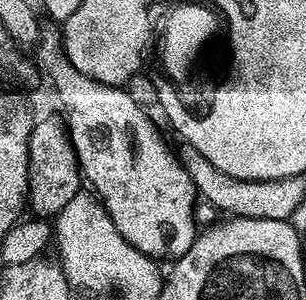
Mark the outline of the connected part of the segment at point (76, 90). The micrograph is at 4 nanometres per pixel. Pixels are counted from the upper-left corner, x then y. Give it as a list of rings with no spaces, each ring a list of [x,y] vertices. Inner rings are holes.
[[[51,20],[41,25],[40,38],[34,47],[34,61],[47,81],[48,78],[52,81],[52,86],[56,89],[61,104],[64,105],[62,114],[66,119],[68,136],[72,140],[73,148],[76,149],[83,181],[93,186],[89,187],[106,208],[114,228],[118,228],[120,235],[148,258],[157,260],[181,258],[190,248],[190,244],[194,244],[198,233],[196,186],[186,172],[177,151],[175,154],[168,147],[168,142],[160,135],[159,128],[144,115],[147,114],[145,107],[139,106],[128,94],[127,89],[107,86],[78,72],[78,68],[70,64],[64,51],[61,27]]]

